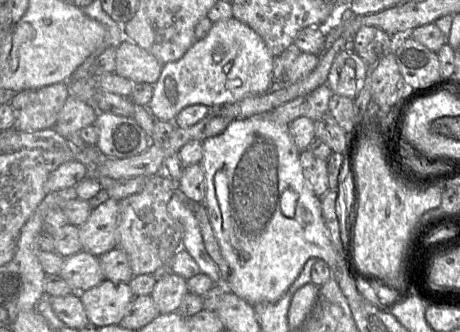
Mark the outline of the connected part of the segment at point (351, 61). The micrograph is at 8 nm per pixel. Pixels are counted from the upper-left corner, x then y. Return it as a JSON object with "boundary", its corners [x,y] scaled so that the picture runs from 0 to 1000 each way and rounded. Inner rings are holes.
{"boundary":[[[741,151],[726,175],[711,235],[722,283],[770,298],[791,256],[800,196],[772,160]]]}

